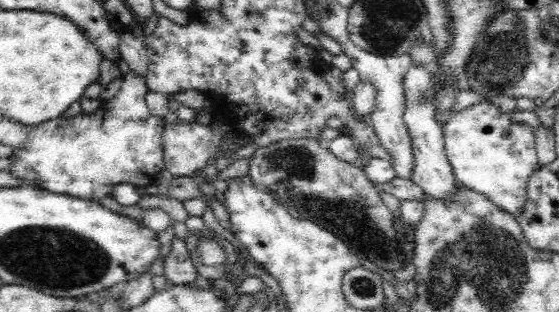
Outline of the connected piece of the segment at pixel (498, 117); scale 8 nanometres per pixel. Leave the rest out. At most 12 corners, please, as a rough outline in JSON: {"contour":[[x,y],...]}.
{"contour":[[488,99],[442,135],[456,181],[515,215],[539,169],[529,124]]}

